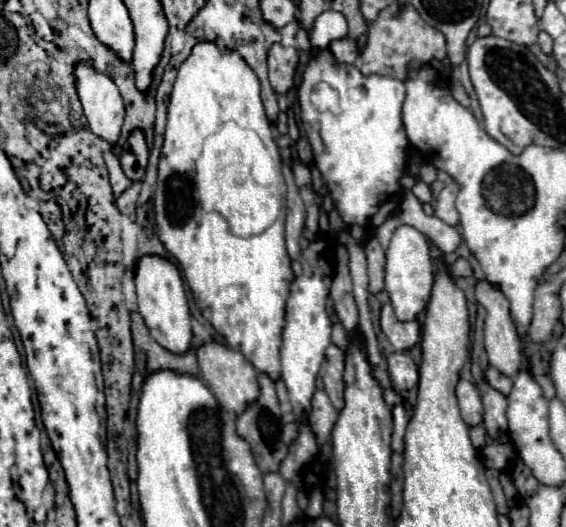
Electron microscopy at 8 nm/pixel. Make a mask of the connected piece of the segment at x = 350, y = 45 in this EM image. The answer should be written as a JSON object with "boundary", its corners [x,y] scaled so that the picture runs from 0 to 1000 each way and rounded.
{"boundary":[[[617,68],[602,72],[602,76],[588,76],[581,95],[592,102],[592,110],[599,118],[627,118],[627,110],[634,106],[634,95],[631,95],[631,80]]]}

